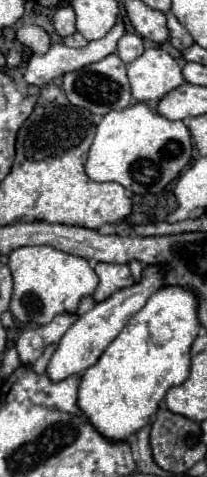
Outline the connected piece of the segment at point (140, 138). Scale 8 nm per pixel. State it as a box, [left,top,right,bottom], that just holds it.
[85,103,191,195]

